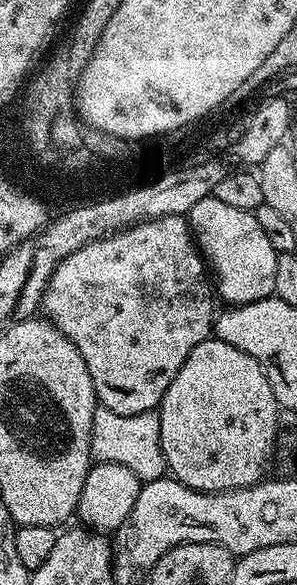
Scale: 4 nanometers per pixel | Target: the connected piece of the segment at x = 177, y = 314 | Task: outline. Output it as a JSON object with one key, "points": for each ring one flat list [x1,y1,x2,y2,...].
{"points":[[173,215,159,216,153,220,141,220,129,224,127,228,122,228,119,232,111,232,109,236,103,236,100,240,95,240,74,250,74,254,70,254,56,265,52,276,44,285,42,309,44,308,45,313,43,312,43,315,48,323,53,324,76,347,78,354,82,354,82,362,86,362,86,366,90,370,90,378,94,382,99,407,114,410,114,414,123,416,159,409,164,391,170,386,170,382,174,382,174,374,178,374,178,370,182,370,182,362,186,362,186,358,190,358,190,350,194,350,194,346,209,339,214,332,214,311,212,312,214,292,209,281,208,284,204,281,204,272,206,276,206,264,196,246,196,241,192,239,187,219,184,216]]}

